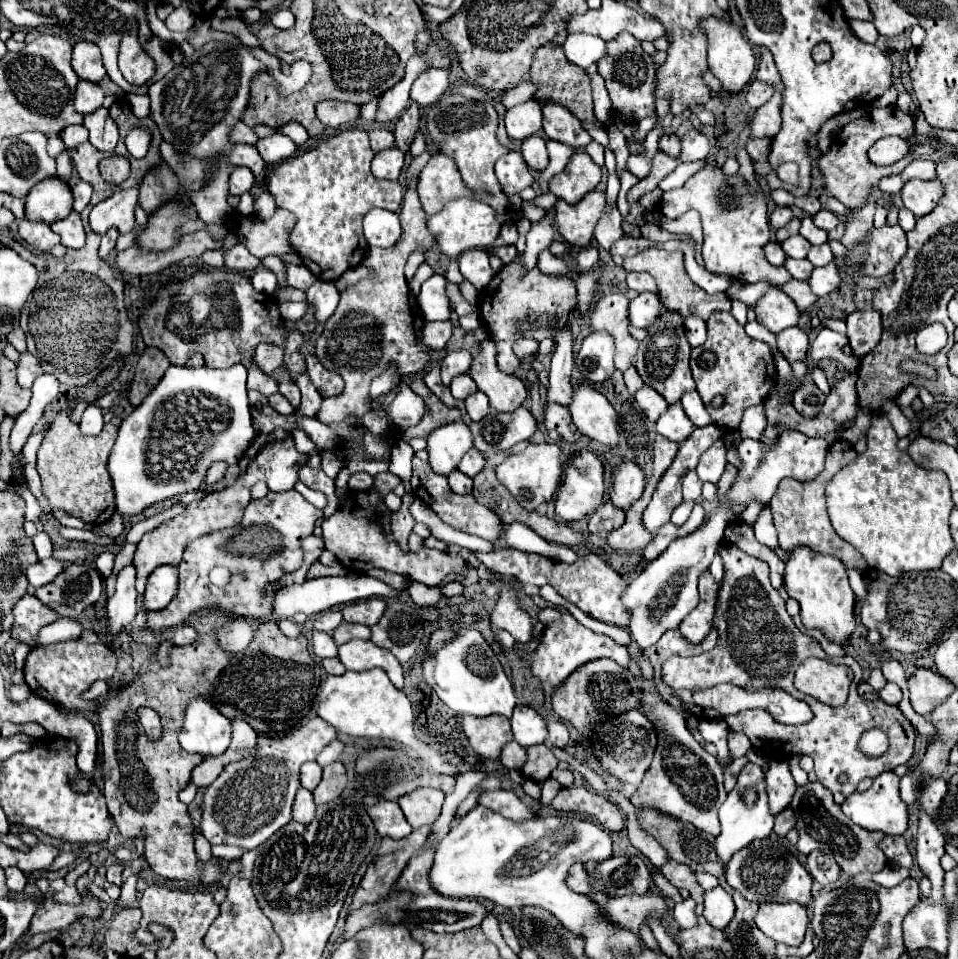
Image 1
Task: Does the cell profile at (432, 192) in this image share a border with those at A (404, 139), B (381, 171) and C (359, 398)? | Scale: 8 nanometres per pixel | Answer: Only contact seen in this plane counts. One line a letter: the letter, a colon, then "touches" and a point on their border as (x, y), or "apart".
A: apart
B: apart
C: touches (418, 197)

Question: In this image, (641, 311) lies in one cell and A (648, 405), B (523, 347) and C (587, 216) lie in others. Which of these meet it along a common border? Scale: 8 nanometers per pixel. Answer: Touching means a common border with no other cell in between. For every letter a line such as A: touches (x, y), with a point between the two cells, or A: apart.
A: apart
B: apart
C: apart

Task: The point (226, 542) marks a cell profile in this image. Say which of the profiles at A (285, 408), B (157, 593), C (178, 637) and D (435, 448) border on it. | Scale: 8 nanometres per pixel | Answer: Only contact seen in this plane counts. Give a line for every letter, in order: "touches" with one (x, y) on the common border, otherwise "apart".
A: apart
B: touches (172, 598)
C: touches (178, 624)
D: apart

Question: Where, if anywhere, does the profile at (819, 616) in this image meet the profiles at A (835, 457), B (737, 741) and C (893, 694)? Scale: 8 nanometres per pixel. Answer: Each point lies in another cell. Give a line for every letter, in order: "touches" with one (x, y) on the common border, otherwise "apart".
A: touches (821, 551)
B: apart
C: apart

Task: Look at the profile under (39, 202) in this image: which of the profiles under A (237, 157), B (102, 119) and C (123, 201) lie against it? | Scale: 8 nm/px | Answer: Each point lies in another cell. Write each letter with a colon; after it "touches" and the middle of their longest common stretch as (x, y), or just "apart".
A: apart
B: apart
C: apart

